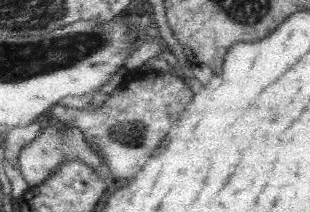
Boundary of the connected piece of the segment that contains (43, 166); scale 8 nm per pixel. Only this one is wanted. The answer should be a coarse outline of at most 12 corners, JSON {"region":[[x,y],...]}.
{"region":[[44,129],[21,149],[18,163],[30,186],[63,164],[101,167],[80,129]]}

